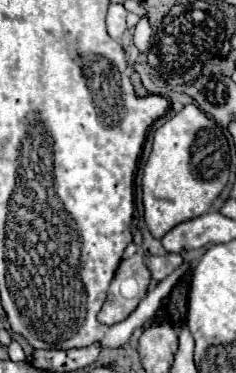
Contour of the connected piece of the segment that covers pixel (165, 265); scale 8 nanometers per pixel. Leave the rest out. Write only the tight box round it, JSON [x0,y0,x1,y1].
[146,254,182,280]

